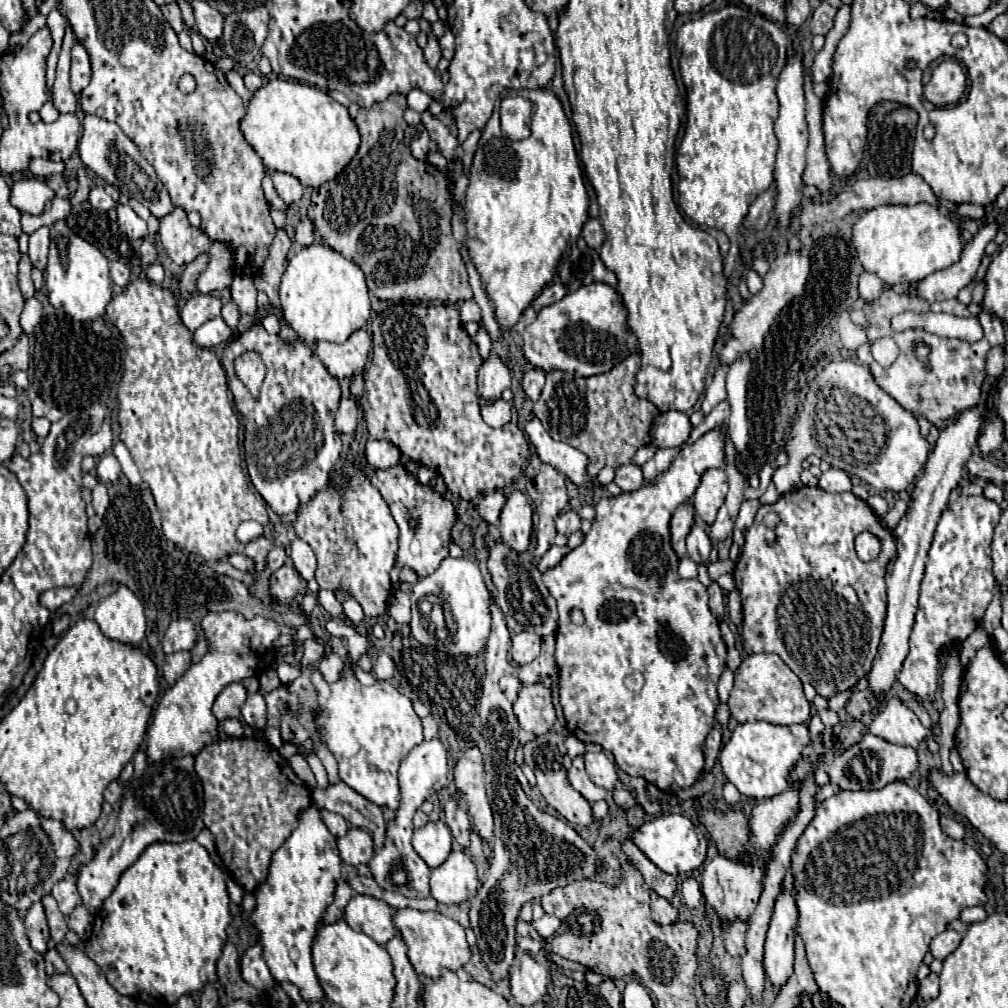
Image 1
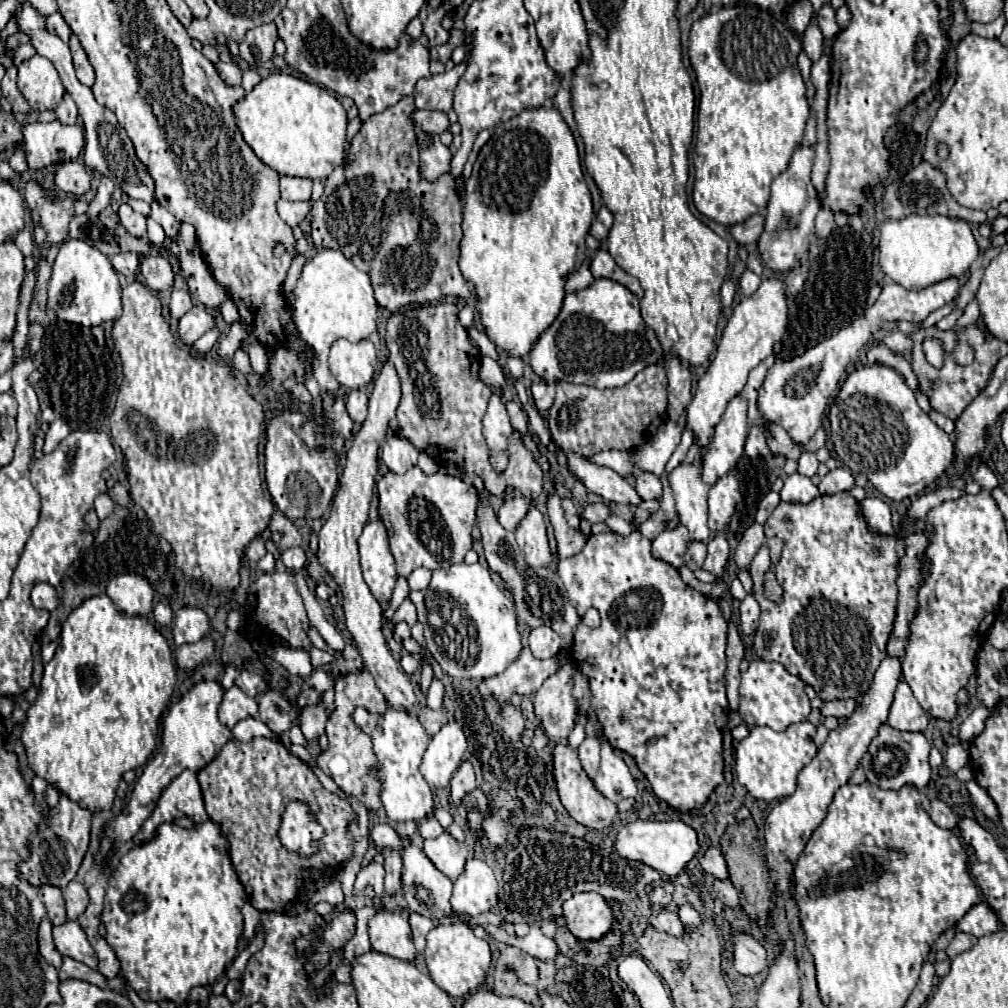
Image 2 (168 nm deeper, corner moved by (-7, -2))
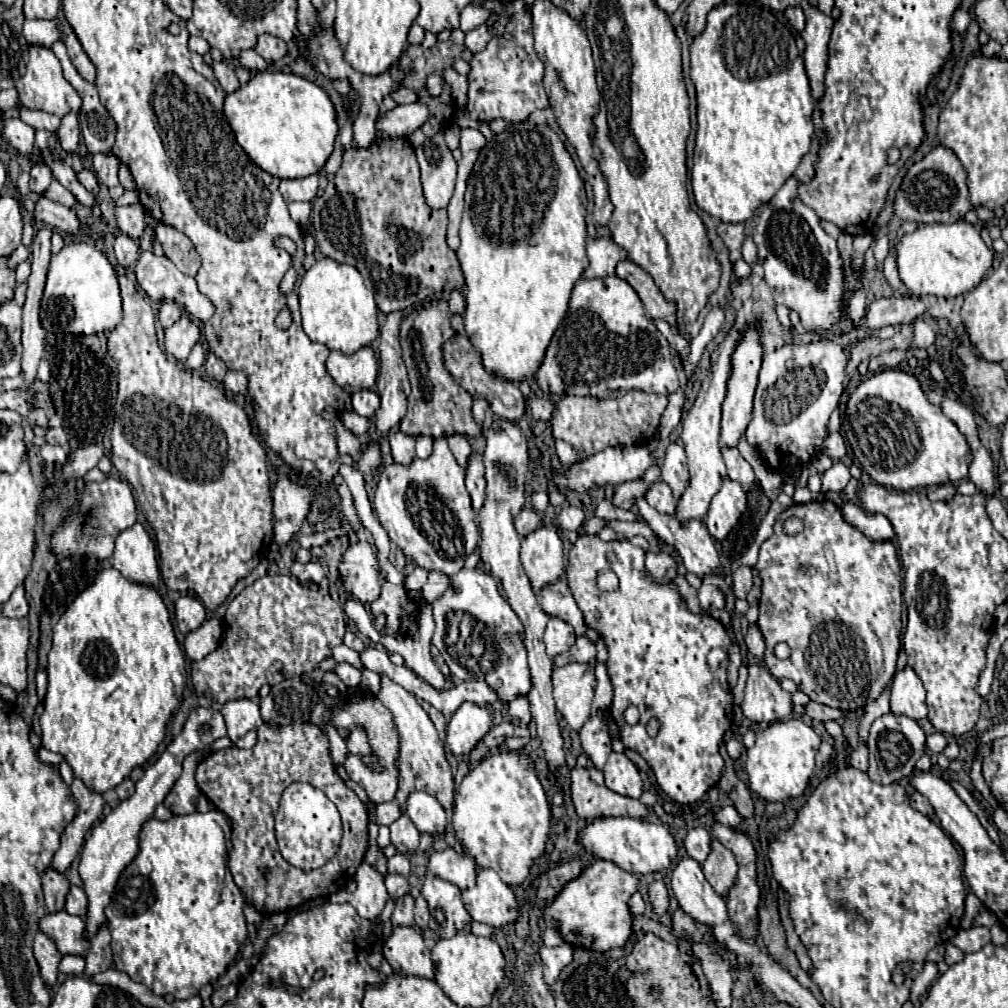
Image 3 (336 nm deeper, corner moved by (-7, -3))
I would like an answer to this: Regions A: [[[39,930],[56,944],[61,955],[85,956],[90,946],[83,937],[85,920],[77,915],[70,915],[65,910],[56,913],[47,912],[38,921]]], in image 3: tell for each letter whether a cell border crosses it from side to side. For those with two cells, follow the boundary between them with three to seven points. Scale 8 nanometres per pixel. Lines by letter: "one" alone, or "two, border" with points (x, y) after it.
A: one

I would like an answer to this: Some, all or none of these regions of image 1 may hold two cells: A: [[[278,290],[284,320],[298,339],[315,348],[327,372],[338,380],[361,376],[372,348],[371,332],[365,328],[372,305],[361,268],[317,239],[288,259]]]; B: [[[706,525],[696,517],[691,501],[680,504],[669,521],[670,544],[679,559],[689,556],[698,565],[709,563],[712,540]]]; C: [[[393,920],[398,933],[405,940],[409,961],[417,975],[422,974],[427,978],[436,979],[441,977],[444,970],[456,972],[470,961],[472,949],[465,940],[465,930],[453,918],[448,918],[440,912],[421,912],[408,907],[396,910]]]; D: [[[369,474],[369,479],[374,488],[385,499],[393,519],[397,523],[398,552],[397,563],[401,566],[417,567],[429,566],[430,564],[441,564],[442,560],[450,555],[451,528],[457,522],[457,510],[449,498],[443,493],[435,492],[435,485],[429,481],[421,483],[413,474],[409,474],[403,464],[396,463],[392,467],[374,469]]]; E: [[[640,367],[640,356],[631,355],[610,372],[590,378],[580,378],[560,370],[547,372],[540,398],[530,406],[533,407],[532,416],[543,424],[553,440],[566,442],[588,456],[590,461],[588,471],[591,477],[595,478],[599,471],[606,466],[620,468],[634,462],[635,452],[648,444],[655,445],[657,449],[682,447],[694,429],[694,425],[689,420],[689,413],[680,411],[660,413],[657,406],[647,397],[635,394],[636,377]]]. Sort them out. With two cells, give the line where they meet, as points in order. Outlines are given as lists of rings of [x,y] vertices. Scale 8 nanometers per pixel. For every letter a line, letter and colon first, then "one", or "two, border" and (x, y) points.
A: two, border (364, 328), (361, 327), (353, 331), (343, 341), (321, 340), (315, 347)
B: two, border (695, 516), (685, 538), (685, 549), (688, 555)
C: one
D: one
E: two, border (660, 413), (650, 425), (650, 443)

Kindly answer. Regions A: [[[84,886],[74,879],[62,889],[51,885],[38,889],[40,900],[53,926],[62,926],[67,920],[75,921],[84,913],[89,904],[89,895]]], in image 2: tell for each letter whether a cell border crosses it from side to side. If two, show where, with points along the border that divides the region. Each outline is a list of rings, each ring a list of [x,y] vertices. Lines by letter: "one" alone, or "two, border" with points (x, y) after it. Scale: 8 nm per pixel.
A: two, border (61, 889), (64, 904), (67, 919)

